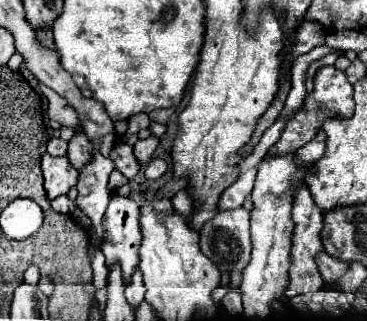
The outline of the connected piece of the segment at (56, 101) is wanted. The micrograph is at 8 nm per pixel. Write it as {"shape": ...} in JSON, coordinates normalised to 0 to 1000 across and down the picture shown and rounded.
{"shape":[[[112,265],[112,283],[117,283],[117,296],[134,308],[134,364],[139,364],[139,371],[150,371],[150,377],[161,377],[166,389],[193,396],[193,402],[204,402],[204,408],[226,408],[221,377],[210,371],[199,333],[188,333],[188,321],[177,321],[177,308],[166,308],[144,277],[134,277],[134,271],[123,271],[123,265]]]}

